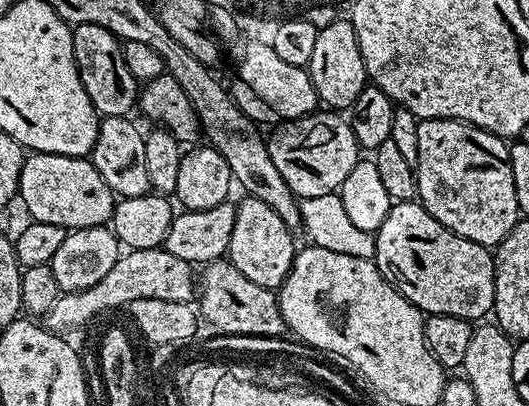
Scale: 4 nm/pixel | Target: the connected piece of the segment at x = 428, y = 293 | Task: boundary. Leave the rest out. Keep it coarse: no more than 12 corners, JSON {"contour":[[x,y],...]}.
{"contour":[[394,202],[381,275],[424,314],[494,310],[492,250]]}

